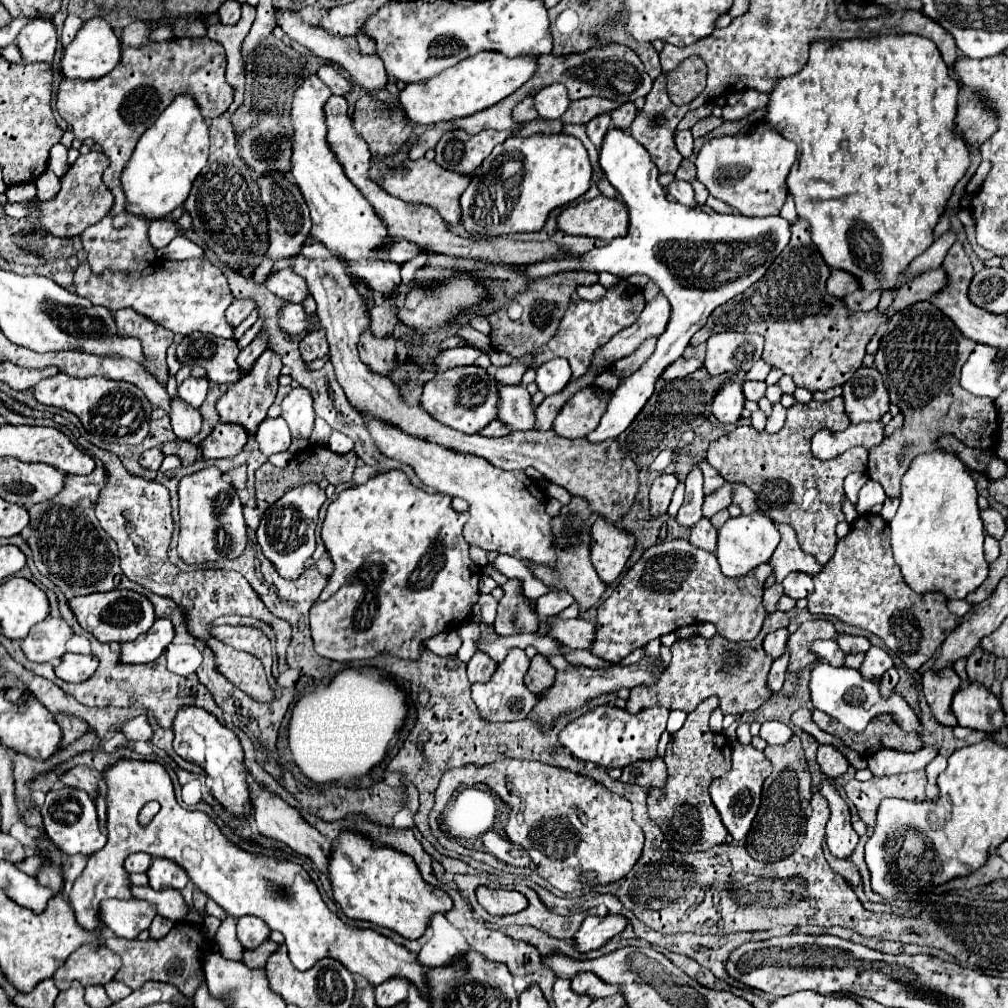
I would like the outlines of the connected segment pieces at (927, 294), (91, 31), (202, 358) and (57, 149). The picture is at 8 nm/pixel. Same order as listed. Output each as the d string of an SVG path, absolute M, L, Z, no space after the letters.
M942 267L926 271L918 277L914 277L910 283L904 283L892 303L892 309L906 309L918 301L930 301L934 295L938 295L948 285L946 271Z
M92 17L82 23L80 31L72 39L70 45L64 47L62 61L60 61L60 71L66 79L80 79L80 81L92 81L98 77L104 77L110 73L118 61L120 61L120 41L114 35L112 27L102 19L102 17Z
M192 333L182 337L176 347L176 359L184 365L200 365L206 369L212 383L230 385L240 379L236 363L238 343L232 339L220 339L210 333Z
M62 143L54 145L54 147L52 147L52 151L50 151L48 169L50 169L50 171L54 171L54 173L56 173L56 177L62 177L62 175L66 175L66 171L70 169L70 165L68 165L68 159L66 159L66 151L68 151L68 149L66 149Z

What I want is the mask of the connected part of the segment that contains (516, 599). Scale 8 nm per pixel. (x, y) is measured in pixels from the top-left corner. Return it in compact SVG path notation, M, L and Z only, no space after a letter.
M508 579L506 585L502 585L504 589L504 597L498 603L498 615L494 621L494 631L498 635L514 635L514 633L534 633L540 629L540 623L536 619L534 609L530 607L530 601L524 599L522 595L516 595L516 579Z

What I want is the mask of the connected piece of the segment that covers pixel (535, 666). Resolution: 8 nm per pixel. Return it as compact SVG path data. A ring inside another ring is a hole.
M538 653L538 655L532 659L530 669L528 669L524 681L526 681L526 687L528 687L532 693L540 695L542 691L546 691L546 689L552 687L554 675L556 675L554 667L548 663L548 659L546 659L544 655Z

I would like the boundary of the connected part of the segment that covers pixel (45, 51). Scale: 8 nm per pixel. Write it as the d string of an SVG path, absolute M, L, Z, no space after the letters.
M32 19L14 39L24 63L48 63L54 61L56 29L48 19Z

